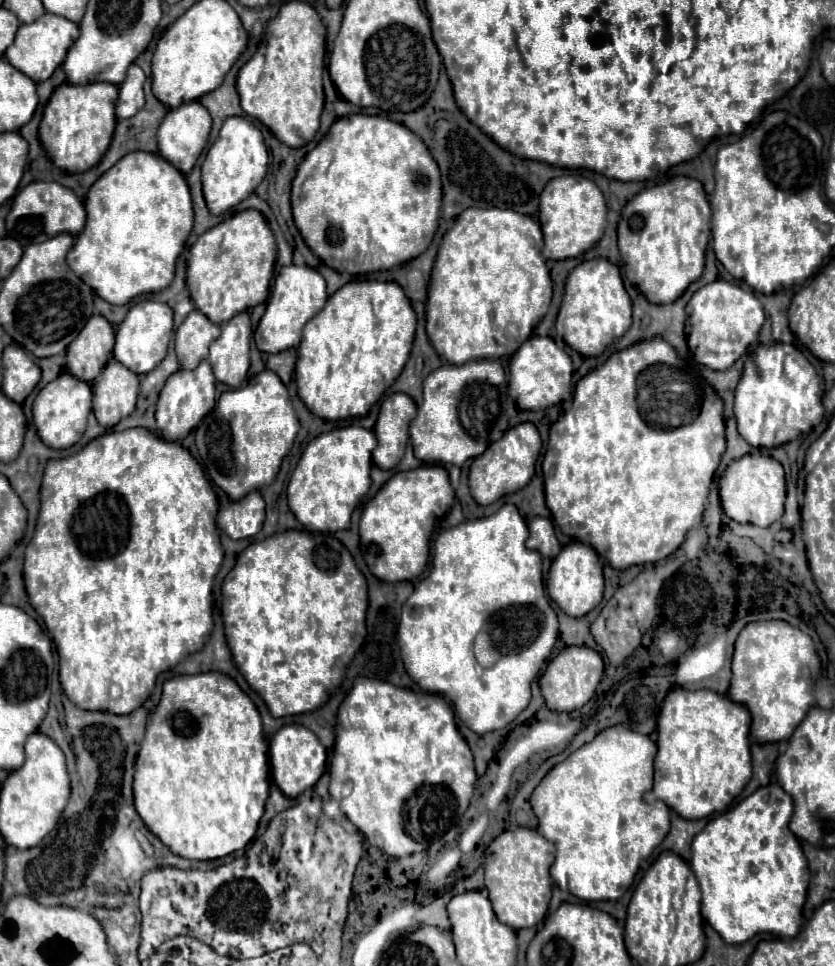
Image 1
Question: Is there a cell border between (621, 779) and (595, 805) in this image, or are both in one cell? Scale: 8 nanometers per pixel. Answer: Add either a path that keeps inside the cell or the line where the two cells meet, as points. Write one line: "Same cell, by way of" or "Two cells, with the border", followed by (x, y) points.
Same cell, by way of (602, 791)

